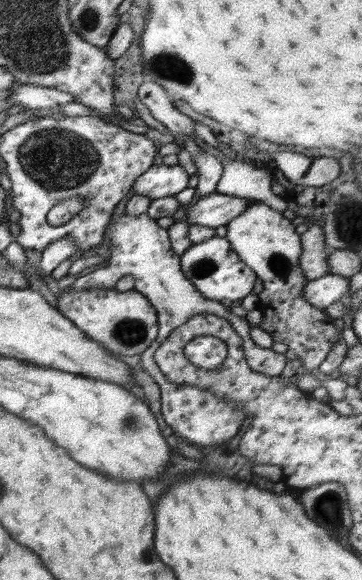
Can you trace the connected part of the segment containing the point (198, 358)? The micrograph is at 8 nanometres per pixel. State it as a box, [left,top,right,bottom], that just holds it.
[184,335,227,369]

